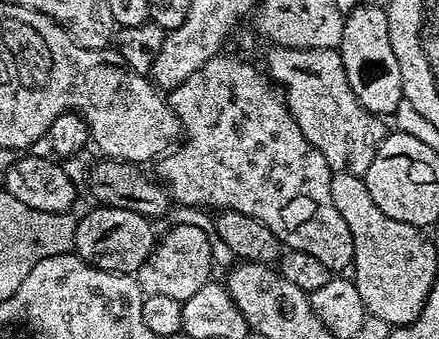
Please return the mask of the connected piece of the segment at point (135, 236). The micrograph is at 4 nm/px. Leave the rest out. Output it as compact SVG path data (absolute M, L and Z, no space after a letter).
M96 206L93 212L77 219L75 255L83 258L91 268L135 274L156 247L158 236L157 233L152 233L152 224L153 221L149 217L134 210Z

